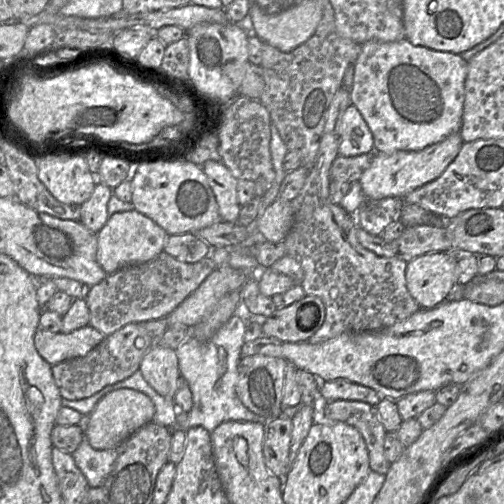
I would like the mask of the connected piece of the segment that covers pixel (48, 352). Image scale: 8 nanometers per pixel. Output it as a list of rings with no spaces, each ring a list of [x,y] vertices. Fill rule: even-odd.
[[[85,326],[68,334],[51,333],[38,328],[34,345],[38,354],[51,366],[87,355],[106,336],[91,326]]]

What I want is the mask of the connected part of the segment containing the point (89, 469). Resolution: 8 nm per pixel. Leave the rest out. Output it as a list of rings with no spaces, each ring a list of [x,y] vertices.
[[[83,415],[77,424],[84,433],[84,438],[78,448],[71,454],[75,464],[87,479],[90,487],[102,487],[109,476],[118,453],[115,449],[96,450],[91,447],[85,436],[89,416]]]

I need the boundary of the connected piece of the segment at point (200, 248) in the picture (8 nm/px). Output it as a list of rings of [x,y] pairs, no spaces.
[[[194,233],[169,235],[164,252],[184,263],[196,263],[207,257],[212,248]]]

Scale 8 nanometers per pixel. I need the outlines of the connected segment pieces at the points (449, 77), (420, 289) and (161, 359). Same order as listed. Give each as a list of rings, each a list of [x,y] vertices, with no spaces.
[[[406,38],[396,42],[380,42],[371,40],[361,45],[361,52],[354,64],[353,83],[350,102],[362,115],[373,135],[375,153],[391,154],[396,151],[420,151],[432,144],[438,143],[452,133],[460,132],[462,125],[463,106],[465,99],[465,80],[468,72],[468,61],[459,54],[436,51],[424,46],[415,46]]]
[[[432,252],[407,262],[406,286],[420,309],[431,309],[447,299],[457,284],[458,254]]]
[[[154,344],[144,355],[139,371],[158,394],[174,398],[180,376],[175,350]]]

